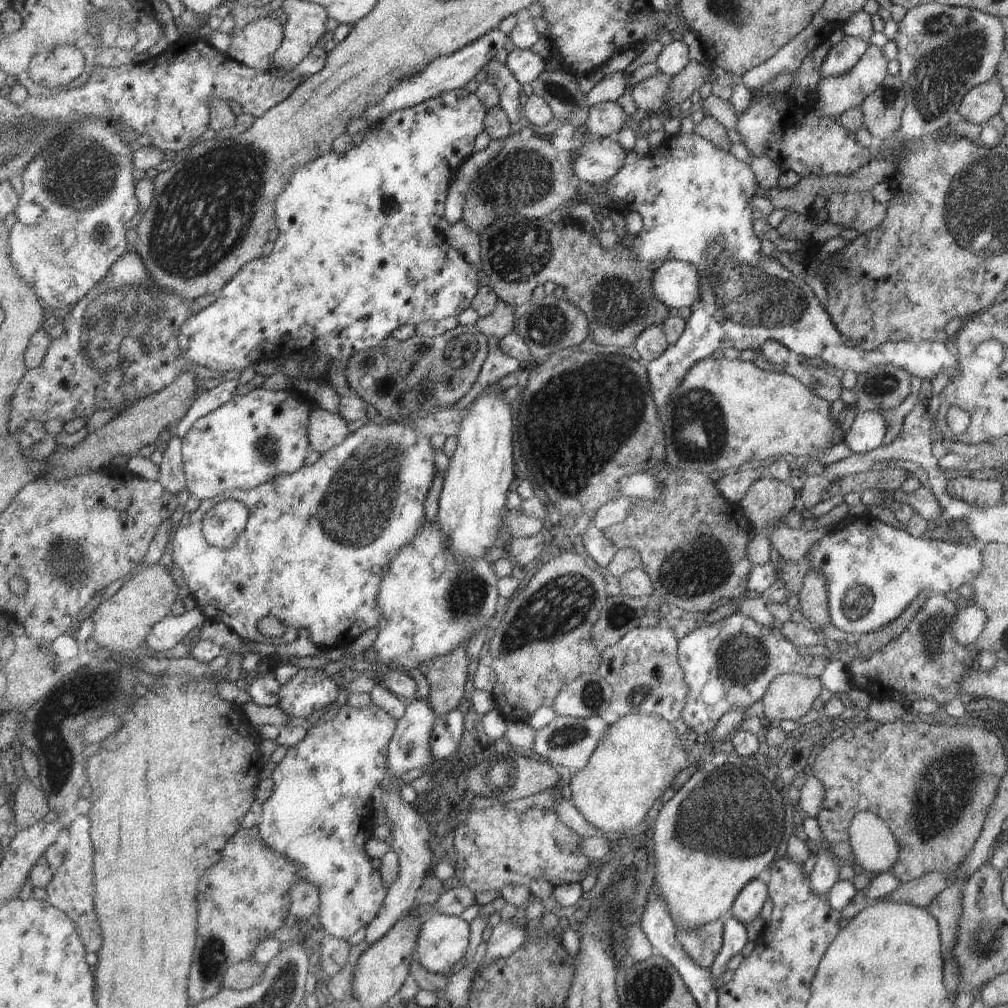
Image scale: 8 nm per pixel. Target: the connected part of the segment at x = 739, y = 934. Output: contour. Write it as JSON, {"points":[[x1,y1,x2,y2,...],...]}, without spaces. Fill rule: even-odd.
{"points":[[731,914,723,921,725,924,724,944,713,965,709,968,712,980,714,980,714,988,717,989,722,985,720,978,722,978,722,972,726,970,726,964,744,948,744,944,748,940,746,927,742,922,738,922]]}

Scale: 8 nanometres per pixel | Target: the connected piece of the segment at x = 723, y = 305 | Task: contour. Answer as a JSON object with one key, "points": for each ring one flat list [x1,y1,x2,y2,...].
{"points":[[682,132,678,136,667,138,660,148,650,149,646,156,641,158,638,158,635,150,629,150,626,166,616,178,600,186,583,184,580,190,579,197,584,201,587,194,594,191,606,193,610,197,609,200,614,198,614,205,624,215,629,212,642,214,645,227,632,248,632,252,638,255,638,260,657,267,669,260,690,261,700,272,701,300,694,302,692,314,687,320,686,332,678,344,670,346,666,354,647,364,654,398,657,399,661,414,664,414,672,394,682,386,686,374,689,374,699,361,710,357,716,350,759,349,763,342,770,339,786,346,794,357,800,355,803,359,821,358,835,369,843,372,851,370,857,375,881,364,891,364,906,370,910,376,918,377,922,382,932,382,938,374,946,375,952,380,960,372,956,356,950,353,950,346,938,341,889,342,873,351,844,345,840,332,836,330,812,288,776,259,761,253,761,240,752,229,754,206,751,204,751,198,757,187,757,174,748,161,738,160,732,153,714,146,709,139,702,138,701,135]]}

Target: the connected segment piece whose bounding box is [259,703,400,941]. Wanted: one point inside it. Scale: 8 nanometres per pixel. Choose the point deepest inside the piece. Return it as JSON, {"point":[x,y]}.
{"point":[322,814]}

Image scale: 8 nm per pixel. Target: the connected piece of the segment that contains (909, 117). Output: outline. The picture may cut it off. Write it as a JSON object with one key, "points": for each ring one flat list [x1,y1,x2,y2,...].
{"points":[[938,3,922,4,907,10,902,21,898,23,898,30,893,39,898,50,898,76,904,86,906,104,901,114,900,128,897,130,898,142,932,135,949,125,952,116,960,108,961,99,972,87,996,79,997,66,1005,56,1005,38,1001,19,977,10]]}

